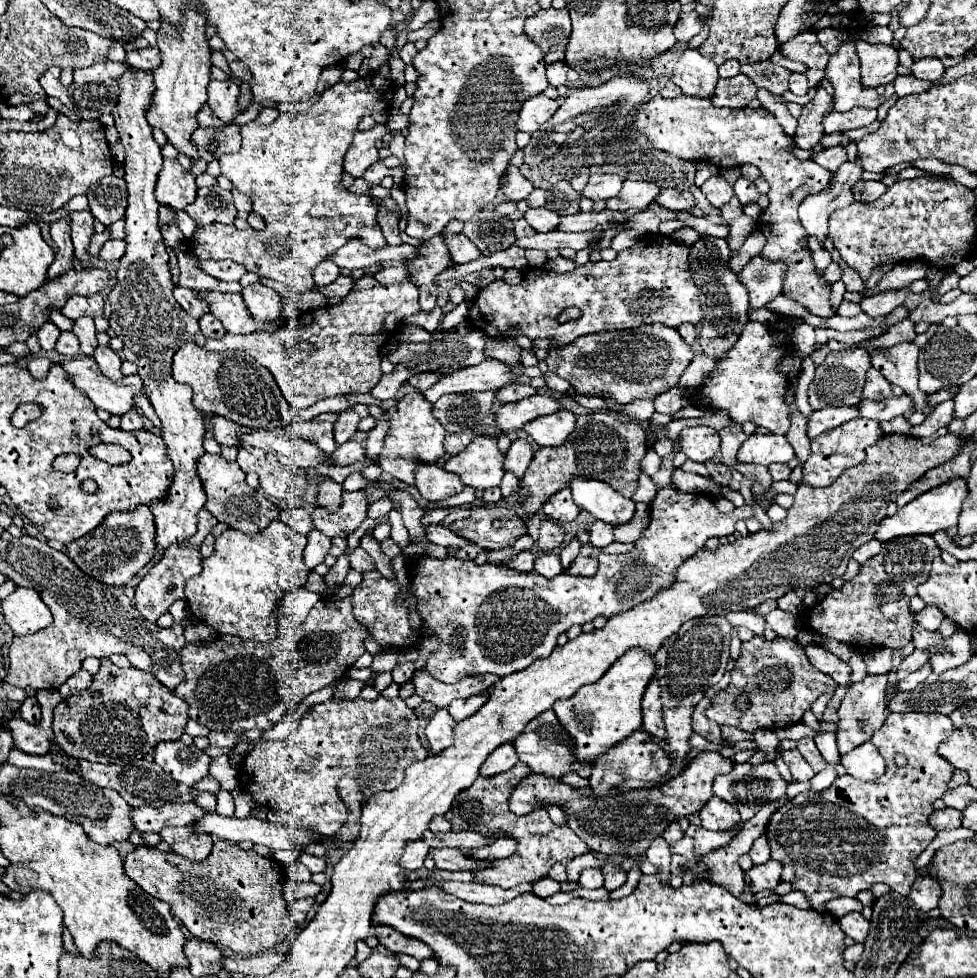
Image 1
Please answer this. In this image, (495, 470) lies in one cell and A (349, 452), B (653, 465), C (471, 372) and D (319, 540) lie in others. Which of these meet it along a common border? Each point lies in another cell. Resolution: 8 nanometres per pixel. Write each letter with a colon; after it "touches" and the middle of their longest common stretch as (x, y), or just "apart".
A: apart
B: apart
C: apart
D: apart

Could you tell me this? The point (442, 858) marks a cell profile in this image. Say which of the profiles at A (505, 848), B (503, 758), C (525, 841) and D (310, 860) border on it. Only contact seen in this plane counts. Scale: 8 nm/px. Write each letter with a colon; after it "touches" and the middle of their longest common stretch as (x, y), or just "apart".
A: touches (482, 859)
B: apart
C: touches (481, 868)
D: apart

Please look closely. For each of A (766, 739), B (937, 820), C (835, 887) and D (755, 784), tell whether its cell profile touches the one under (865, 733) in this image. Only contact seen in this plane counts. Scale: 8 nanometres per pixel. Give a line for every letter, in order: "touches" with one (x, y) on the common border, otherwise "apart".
A: apart
B: apart
C: touches (880, 727)
D: apart

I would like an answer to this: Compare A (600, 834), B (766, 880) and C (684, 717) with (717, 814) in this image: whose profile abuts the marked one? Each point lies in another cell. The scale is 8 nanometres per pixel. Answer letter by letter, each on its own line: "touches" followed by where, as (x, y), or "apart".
A: touches (705, 804)
B: apart
C: apart

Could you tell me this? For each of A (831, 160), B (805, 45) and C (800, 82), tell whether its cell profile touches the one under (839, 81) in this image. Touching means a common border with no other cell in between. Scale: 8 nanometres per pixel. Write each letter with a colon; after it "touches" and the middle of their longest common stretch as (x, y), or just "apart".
A: apart
B: touches (825, 66)
C: apart

